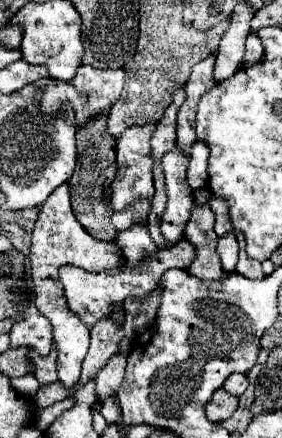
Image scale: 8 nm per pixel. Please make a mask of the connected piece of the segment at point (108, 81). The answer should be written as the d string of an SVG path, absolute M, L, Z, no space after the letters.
M81 65L75 73L73 79L69 81L55 81L55 79L41 79L35 83L35 87L41 89L41 111L53 115L63 103L71 103L73 111L75 111L75 121L77 125L89 121L93 115L99 115L103 109L111 107L121 91L123 91L123 83L125 83L125 71L123 69L95 69L89 65Z

